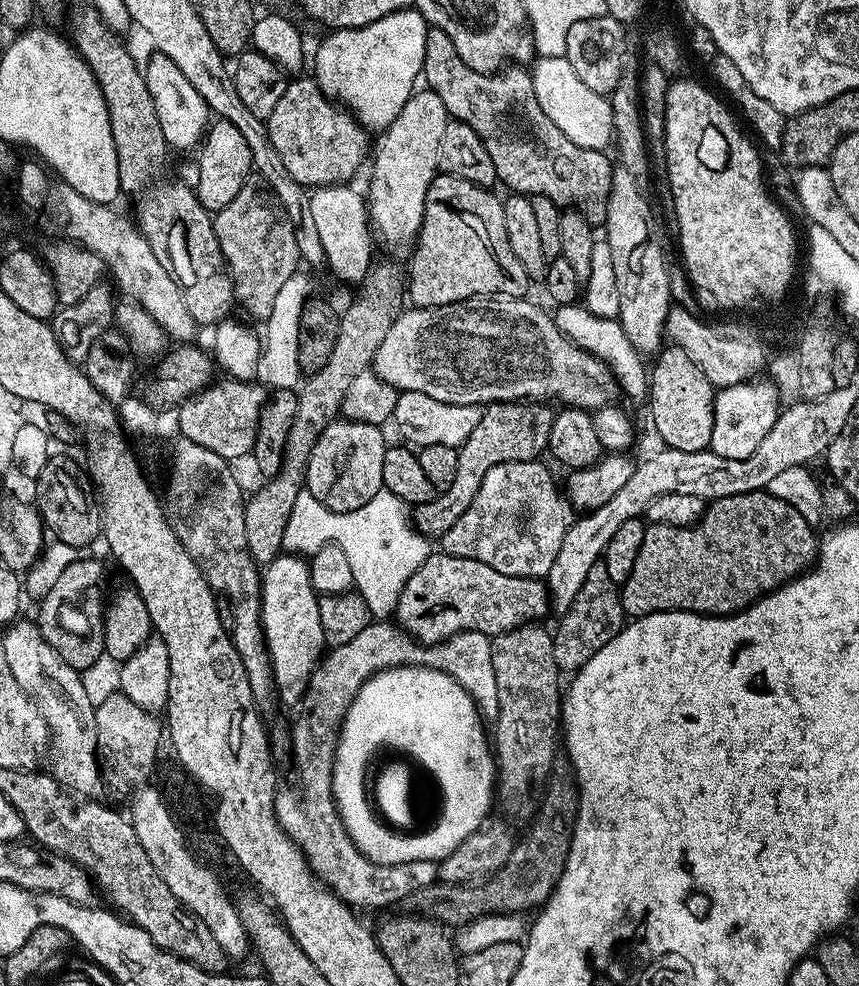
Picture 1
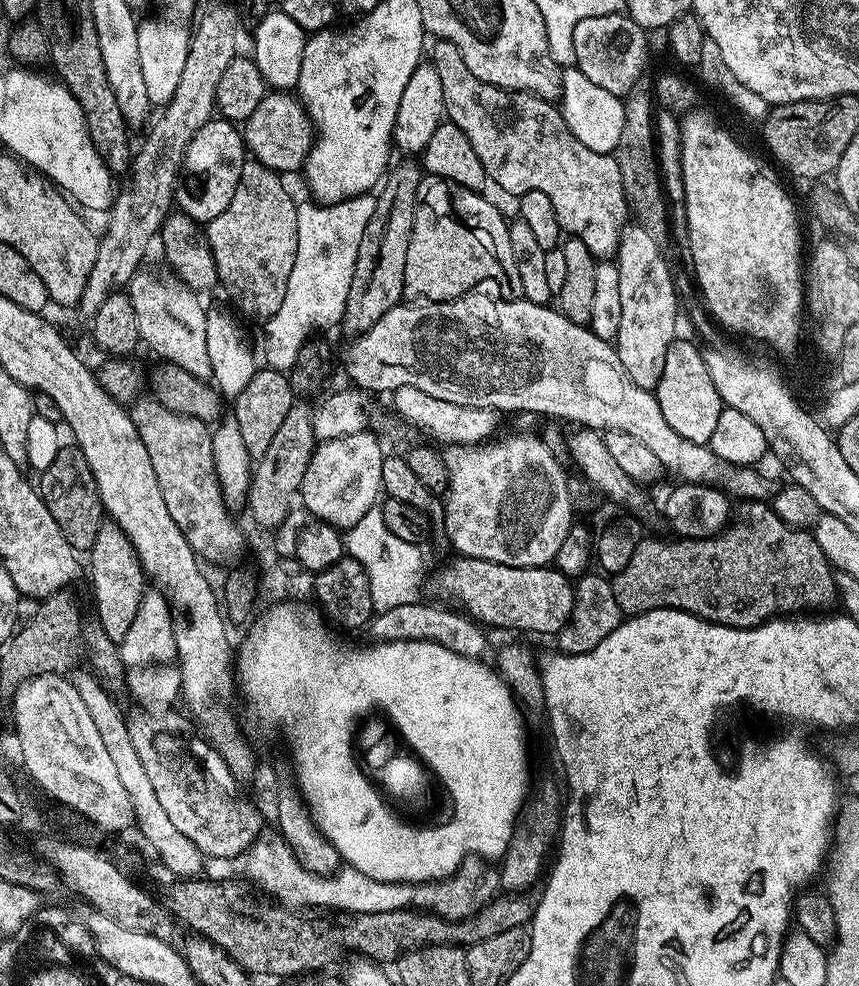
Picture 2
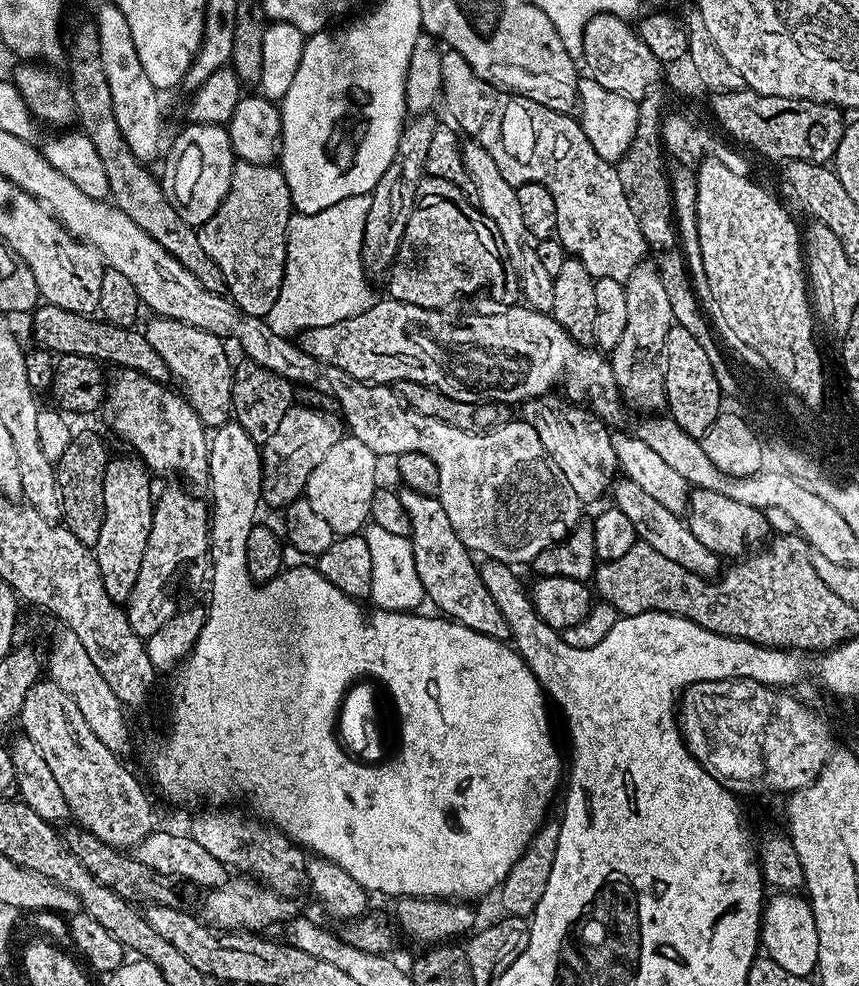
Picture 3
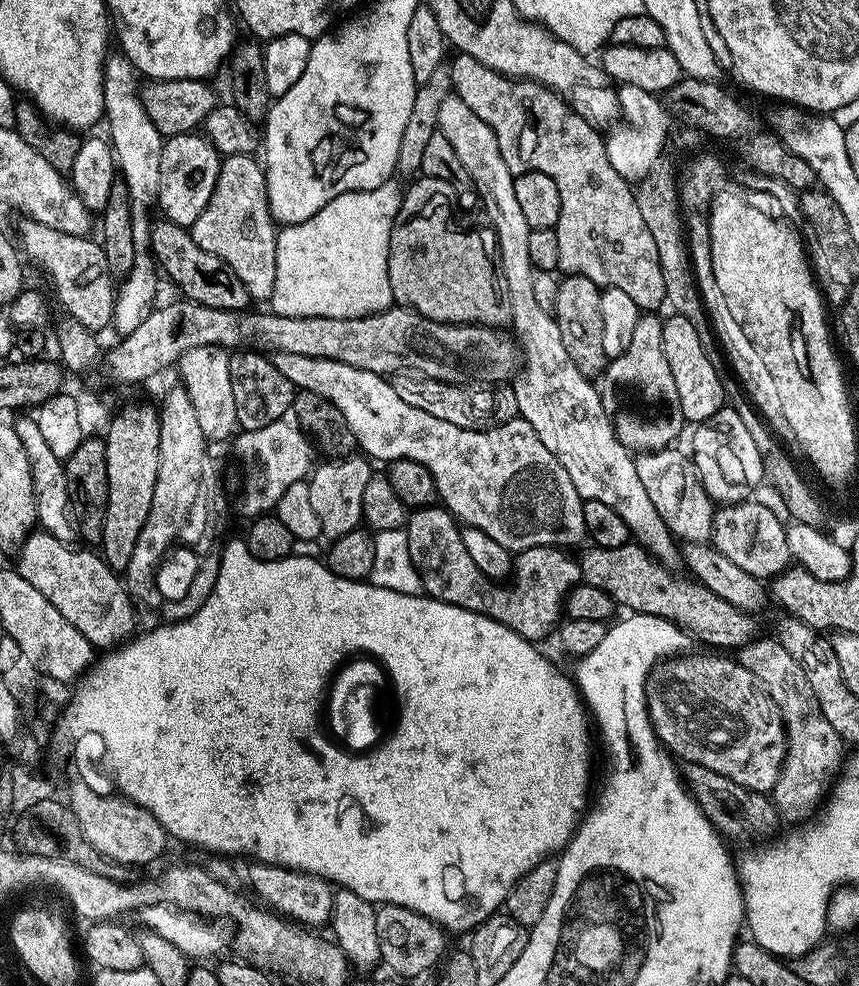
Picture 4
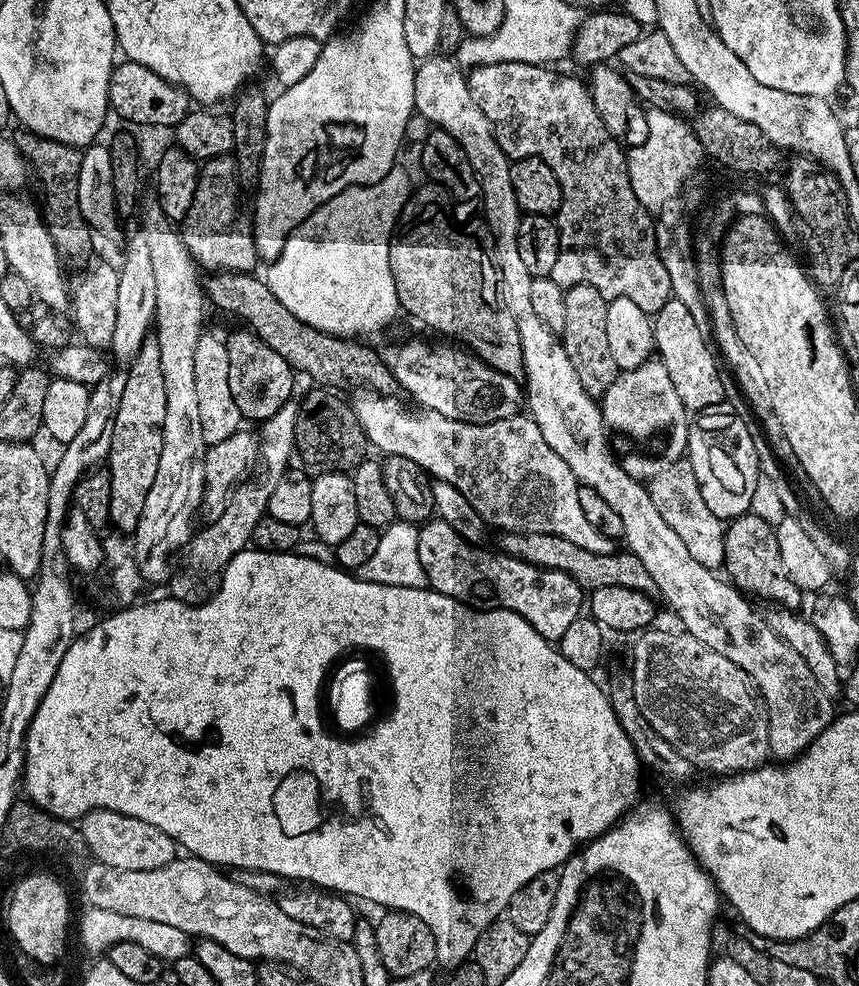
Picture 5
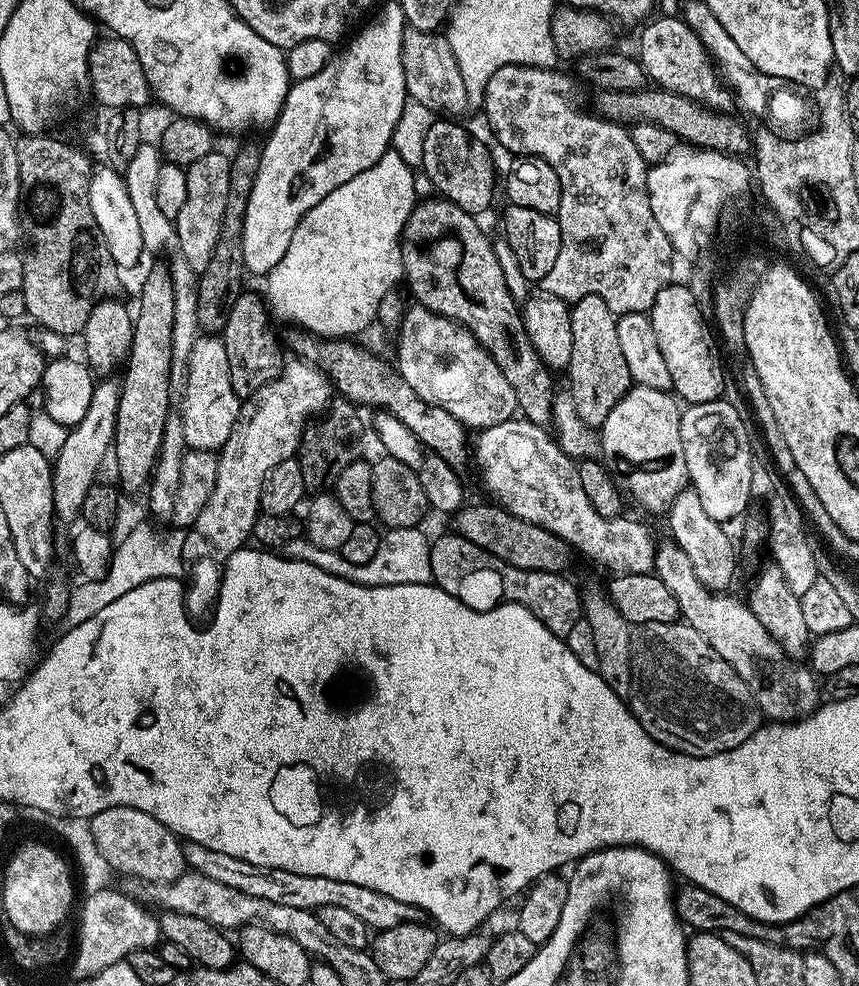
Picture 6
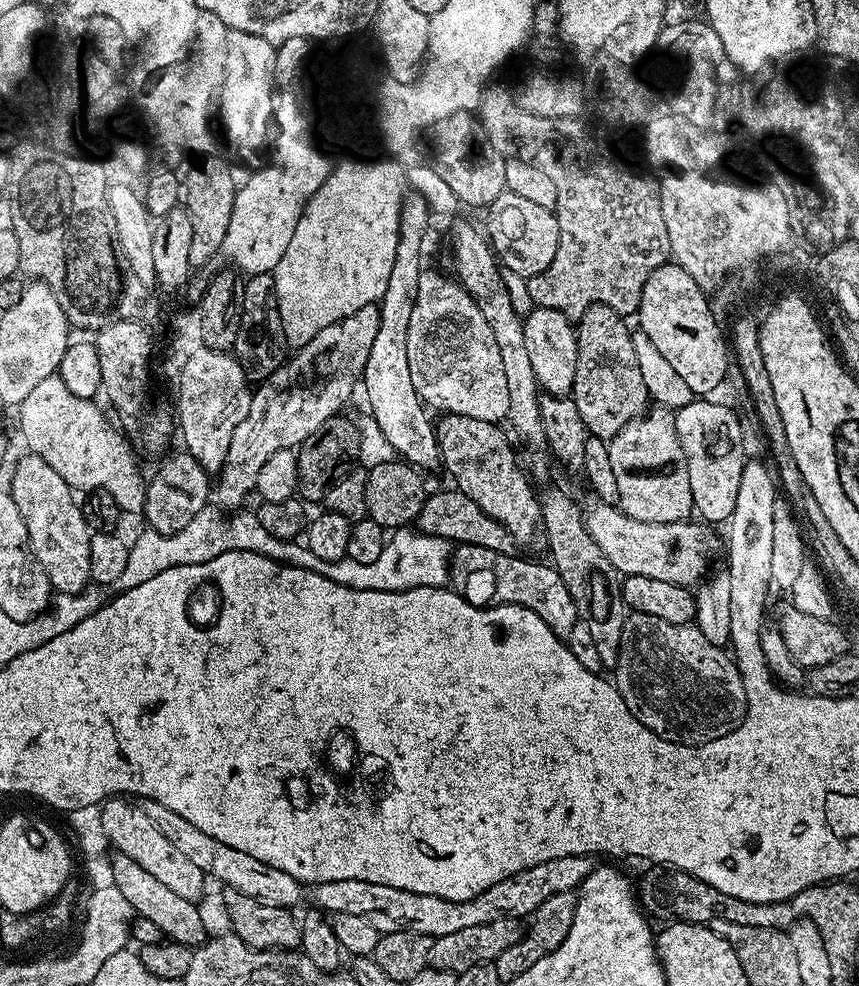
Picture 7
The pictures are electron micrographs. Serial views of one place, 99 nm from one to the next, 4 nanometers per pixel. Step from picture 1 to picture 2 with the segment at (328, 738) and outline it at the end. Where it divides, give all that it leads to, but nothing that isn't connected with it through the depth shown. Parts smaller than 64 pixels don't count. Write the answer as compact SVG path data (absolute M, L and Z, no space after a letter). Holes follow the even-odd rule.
M417 602L406 606L394 606L394 610L376 612L370 621L370 629L380 642L390 640L433 640L463 656L483 657L488 648L488 640L484 637L485 629L471 616L448 606L435 608L432 604ZM261 835L259 840L248 847L242 863L248 871L247 879L257 889L264 888L260 889L263 895L271 898L275 903L293 910L320 908L316 910L331 910L336 914L345 912L376 914L409 907L411 884L379 881L378 878L370 878L369 875L362 874L362 870L354 870L347 866L342 866L331 874L311 872L302 864L282 835L268 835Z

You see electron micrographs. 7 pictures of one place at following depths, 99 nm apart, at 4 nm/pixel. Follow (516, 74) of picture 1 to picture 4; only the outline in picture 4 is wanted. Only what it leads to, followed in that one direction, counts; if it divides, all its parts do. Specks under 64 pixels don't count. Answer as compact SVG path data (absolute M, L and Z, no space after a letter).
M465 52L453 55L453 57L453 60L452 57L450 60L450 65L453 70L452 91L455 96L462 98L462 102L466 102L466 106L470 106L470 110L474 110L474 114L478 114L478 118L482 118L482 122L486 122L494 130L499 149L502 152L502 158L505 159L506 166L509 167L510 172L515 176L522 173L538 172L554 178L554 184L558 187L559 197L561 199L559 218L554 229L556 237L558 238L558 270L563 275L590 278L590 280L602 290L610 287L624 289L625 293L629 294L630 298L634 299L635 304L641 308L641 311L654 312L658 310L656 308L660 306L663 307L663 304L666 302L666 286L664 286L656 243L637 206L633 187L629 184L629 181L625 180L624 176L618 174L617 170L612 166L610 158L606 155L605 139L601 131L592 127L592 124L586 122L584 118L579 116L569 104L565 104L556 93L549 92L548 89L543 88L541 84L535 84L532 80L513 79L511 76L504 76L500 72L495 72L486 66L482 66L482 62L470 58L470 54L466 54Z

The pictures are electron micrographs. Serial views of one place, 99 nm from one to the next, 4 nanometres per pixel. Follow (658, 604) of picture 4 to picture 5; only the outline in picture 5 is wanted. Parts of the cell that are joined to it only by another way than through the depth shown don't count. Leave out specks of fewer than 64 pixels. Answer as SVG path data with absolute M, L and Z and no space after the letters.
M505 532L500 538L500 544L504 547L501 548L503 555L513 556L539 568L557 568L562 570L566 574L570 574L570 578L574 578L574 582L578 582L580 587L585 590L591 590L598 586L630 586L630 590L651 593L656 587L654 578L650 578L650 573L646 570L646 566L642 566L642 562L638 562L638 558L634 553L627 550L621 550L621 552L620 550L613 550L610 554L594 554L594 550L584 550L582 546L576 546L574 542L566 542L566 538L558 538L558 534Z

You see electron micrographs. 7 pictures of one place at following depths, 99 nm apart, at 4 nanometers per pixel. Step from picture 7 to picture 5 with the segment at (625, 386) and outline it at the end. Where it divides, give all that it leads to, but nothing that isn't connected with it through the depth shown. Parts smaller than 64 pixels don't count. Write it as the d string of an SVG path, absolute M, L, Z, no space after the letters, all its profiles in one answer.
M588 284L571 285L564 292L565 298L565 328L562 333L562 343L570 358L570 366L578 374L578 382L582 382L582 390L593 398L603 397L604 392L613 384L618 375L618 369L610 354L609 339L606 338L606 312L596 309L598 297Z

